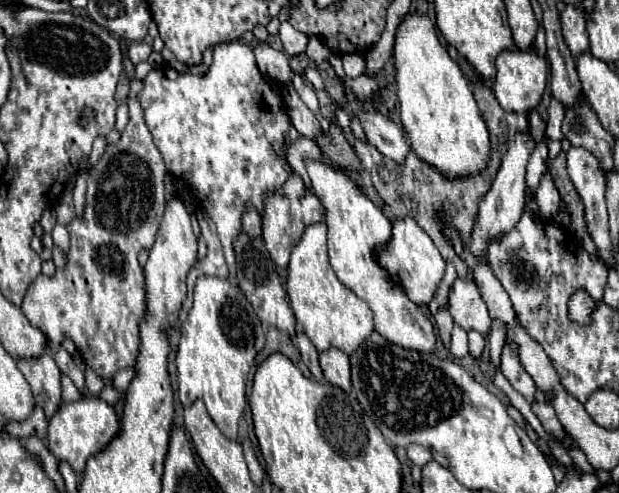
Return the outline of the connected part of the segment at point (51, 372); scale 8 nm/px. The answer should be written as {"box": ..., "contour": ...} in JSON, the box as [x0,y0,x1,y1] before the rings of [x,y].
{"box":[17,354,61,420],"contour":[[[43,354],[35,360],[17,360],[17,368],[31,386],[37,408],[47,414],[47,420],[59,410],[61,398],[61,370],[51,354]]]}

